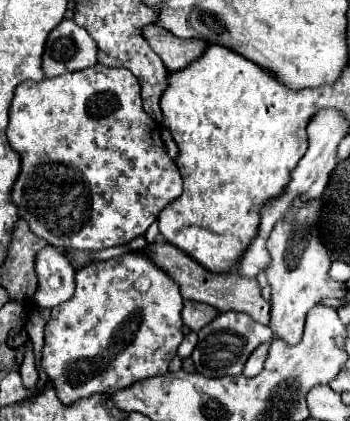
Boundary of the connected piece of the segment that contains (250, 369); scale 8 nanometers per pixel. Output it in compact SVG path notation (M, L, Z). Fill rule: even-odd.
M270 342L258 346L258 350L254 350L254 354L250 354L246 366L244 366L244 376L254 376L254 374L260 374L262 368L264 368L264 362L268 358L268 348L270 348Z

